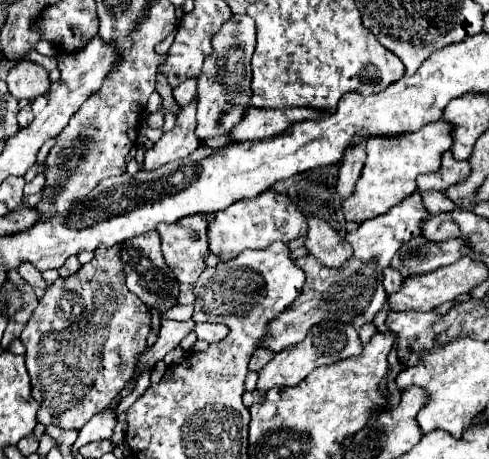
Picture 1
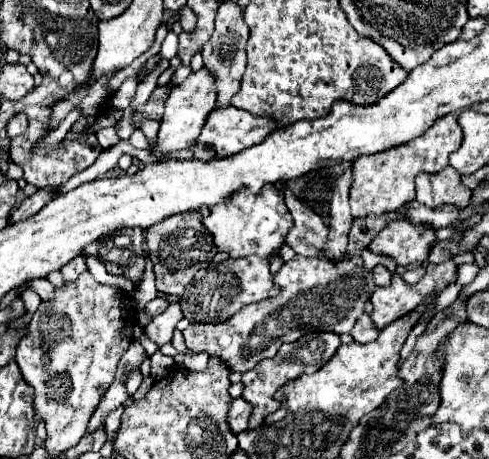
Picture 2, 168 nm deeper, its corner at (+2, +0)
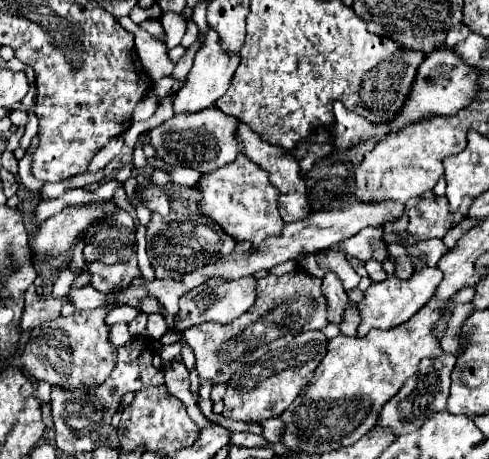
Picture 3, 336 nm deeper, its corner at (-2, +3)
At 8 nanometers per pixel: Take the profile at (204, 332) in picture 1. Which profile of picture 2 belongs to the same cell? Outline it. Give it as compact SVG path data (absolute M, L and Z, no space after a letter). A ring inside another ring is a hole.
M296 256L276 272L274 284L280 288L278 296L245 306L230 320L191 323L182 332L186 348L220 358L230 372L246 372L260 360L272 358L282 342L296 342L308 332L350 332L376 288L372 272L364 272L362 258L350 260L348 256L342 262Z

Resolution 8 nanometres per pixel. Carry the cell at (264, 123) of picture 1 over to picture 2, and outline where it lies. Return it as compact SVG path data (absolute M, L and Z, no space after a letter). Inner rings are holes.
M234 106L216 108L208 114L206 126L202 128L202 134L196 138L196 144L190 146L190 150L194 152L194 160L202 160L202 162L208 162L210 158L228 158L228 156L234 156L234 154L262 142L274 130L276 130L276 124L270 118L254 116L254 114L250 114L246 110L238 110Z

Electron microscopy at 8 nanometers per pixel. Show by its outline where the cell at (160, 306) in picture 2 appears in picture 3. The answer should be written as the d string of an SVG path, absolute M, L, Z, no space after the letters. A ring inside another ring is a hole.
M152 313L152 315L148 315L148 333L152 335L152 339L160 339L166 331L168 331L168 327L166 327L166 321L164 321L164 317L160 315L160 313Z

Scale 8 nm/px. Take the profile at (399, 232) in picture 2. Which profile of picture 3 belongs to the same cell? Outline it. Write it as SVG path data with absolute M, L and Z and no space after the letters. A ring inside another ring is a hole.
M366 227L352 239L346 239L346 243L340 243L340 249L344 249L348 255L358 257L362 261L376 259L386 261L388 255L388 243L384 241L384 229L382 227Z

